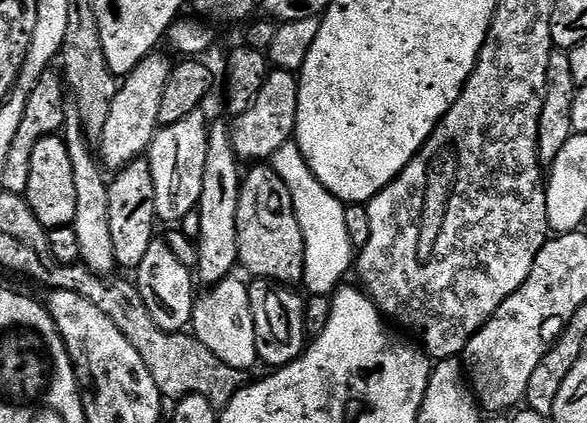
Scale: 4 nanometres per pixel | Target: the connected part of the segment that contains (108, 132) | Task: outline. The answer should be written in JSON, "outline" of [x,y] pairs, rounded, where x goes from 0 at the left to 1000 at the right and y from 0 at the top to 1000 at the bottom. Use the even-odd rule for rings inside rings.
{"outline":[[[259,123],[252,137],[240,142],[240,151],[233,151],[233,161],[204,191],[199,227],[193,227],[186,286],[179,293],[175,324],[165,336],[165,371],[184,404],[201,407],[245,371],[257,352],[266,307],[273,305],[267,265],[274,258],[274,225],[281,217],[295,147],[271,125]]]}

